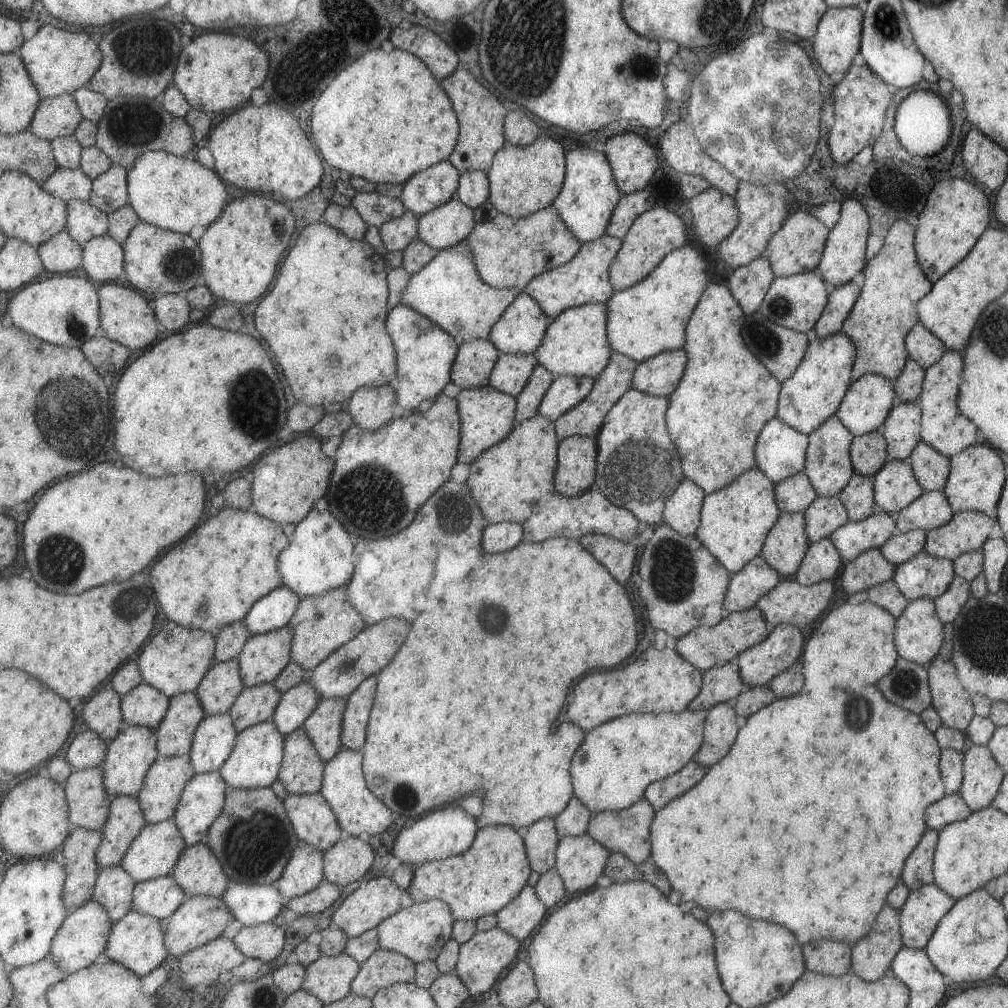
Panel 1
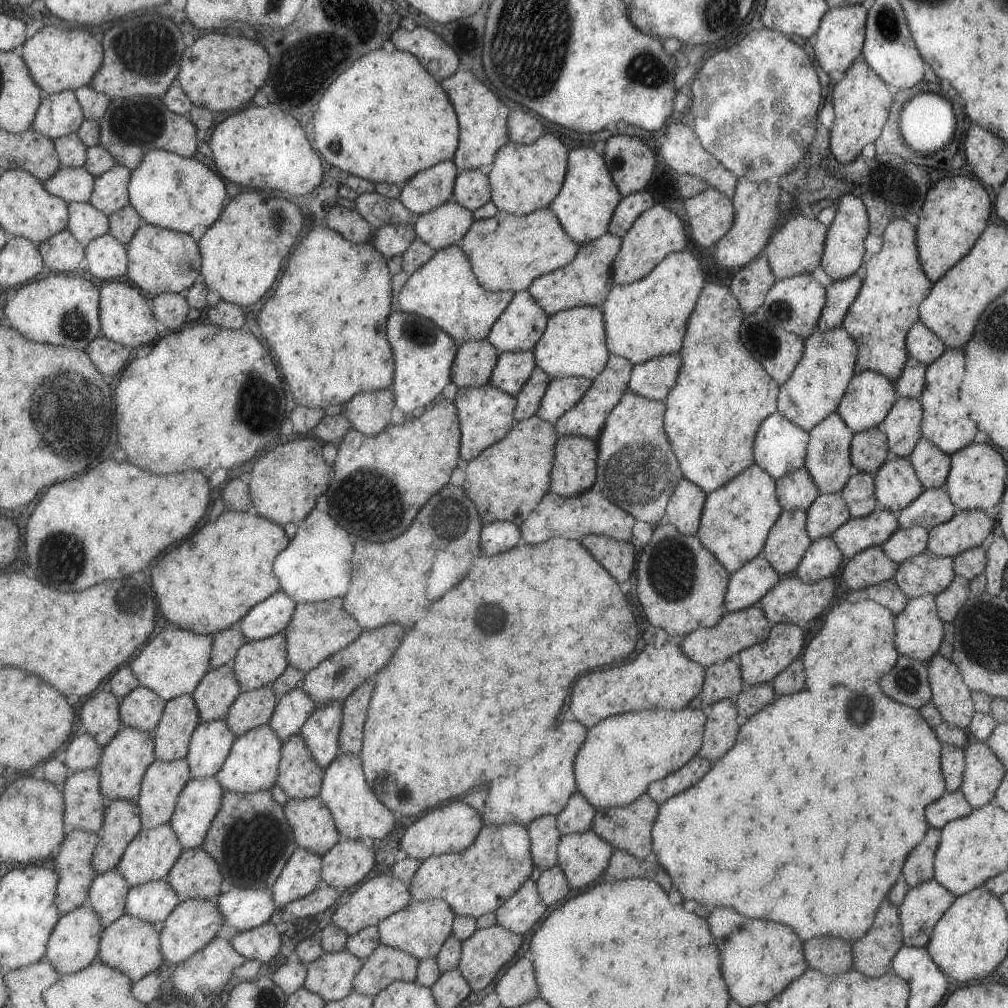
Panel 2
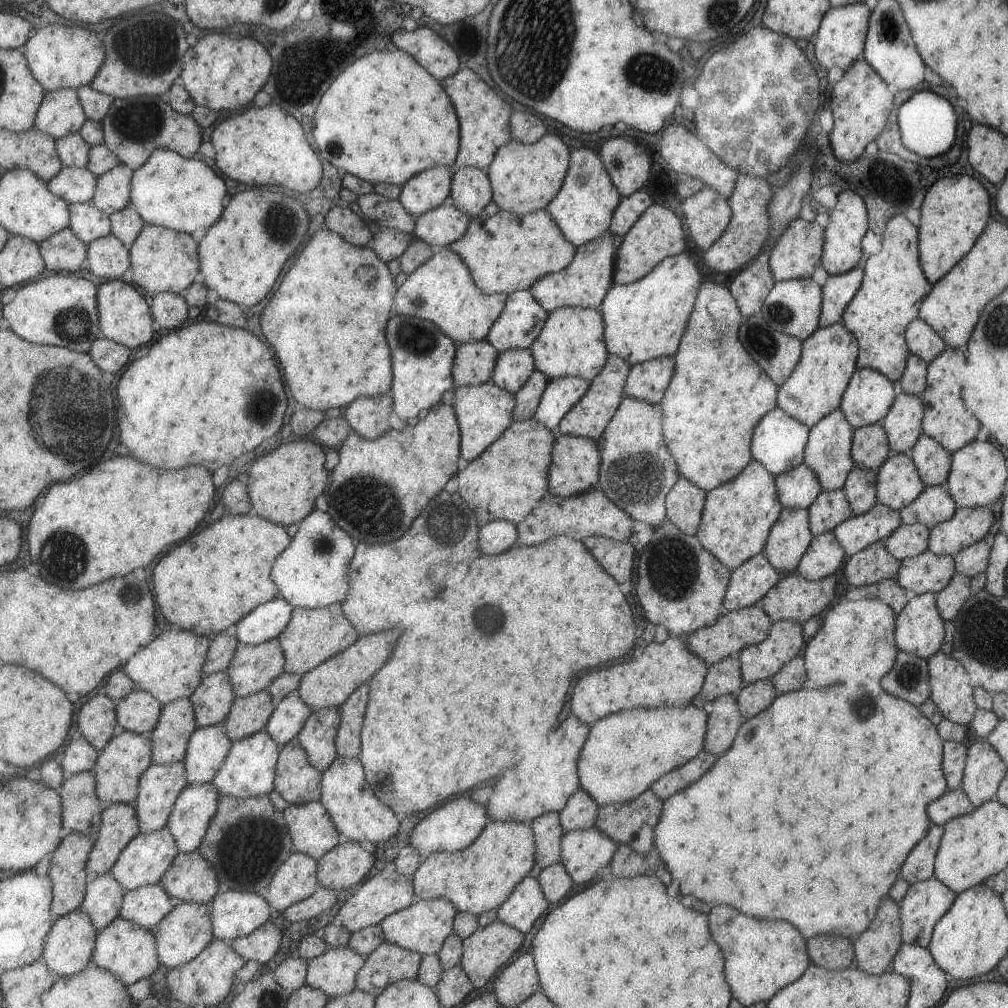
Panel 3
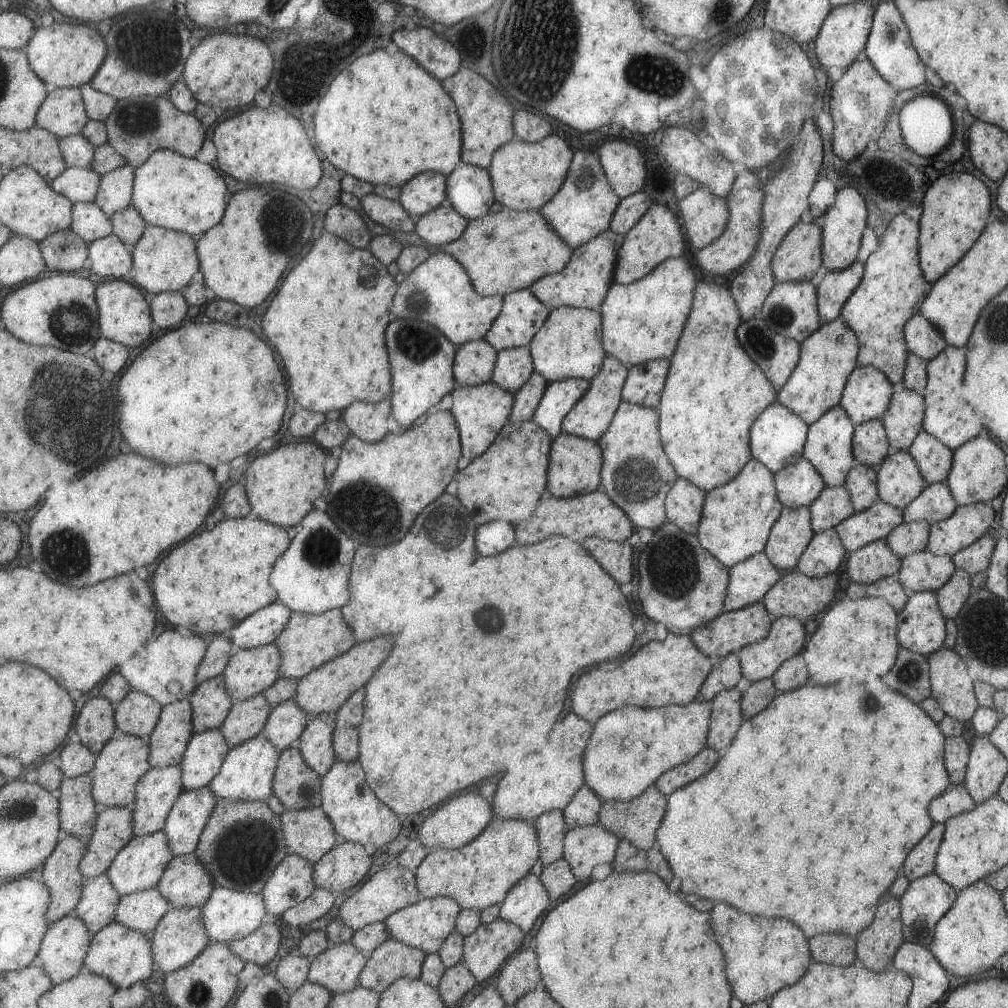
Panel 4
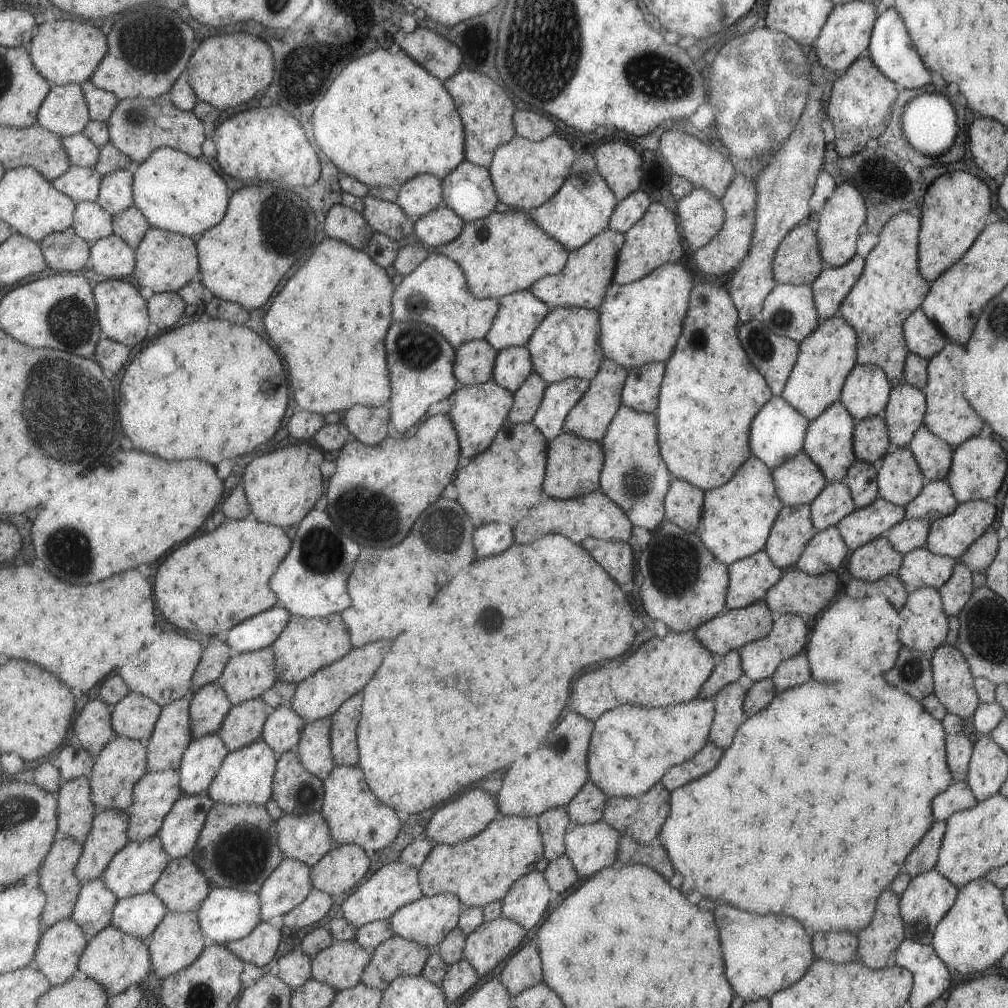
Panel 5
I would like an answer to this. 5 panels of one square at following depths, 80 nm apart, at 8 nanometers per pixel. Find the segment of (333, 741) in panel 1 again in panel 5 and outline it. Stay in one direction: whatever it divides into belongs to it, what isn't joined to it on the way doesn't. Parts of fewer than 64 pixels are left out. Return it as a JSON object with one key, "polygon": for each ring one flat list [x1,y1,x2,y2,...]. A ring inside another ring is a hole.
{"polygon":[[333,716,307,723,298,744,298,753,305,768,322,781,329,778,338,765,332,751,333,723]]}

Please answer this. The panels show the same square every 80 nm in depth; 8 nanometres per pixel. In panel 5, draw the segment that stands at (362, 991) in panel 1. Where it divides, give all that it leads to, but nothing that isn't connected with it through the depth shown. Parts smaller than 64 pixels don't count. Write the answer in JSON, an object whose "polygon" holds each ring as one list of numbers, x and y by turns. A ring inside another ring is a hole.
{"polygon":[[395,935,373,951,362,981,384,991,402,975,422,975,432,951,427,945]]}

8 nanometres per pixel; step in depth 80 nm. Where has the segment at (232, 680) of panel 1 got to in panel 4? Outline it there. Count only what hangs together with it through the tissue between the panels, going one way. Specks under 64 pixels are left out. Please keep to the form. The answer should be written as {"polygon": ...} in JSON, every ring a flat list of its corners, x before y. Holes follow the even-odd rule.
{"polygon":[[224,674,199,684,189,699,194,708,195,733,221,728,235,704]]}

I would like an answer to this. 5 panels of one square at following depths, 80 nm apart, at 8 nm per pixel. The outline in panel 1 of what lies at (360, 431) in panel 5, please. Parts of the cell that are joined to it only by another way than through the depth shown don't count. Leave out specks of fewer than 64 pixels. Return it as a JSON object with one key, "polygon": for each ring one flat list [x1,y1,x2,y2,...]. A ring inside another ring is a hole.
{"polygon":[[395,384,380,387,365,385,355,392,345,407,351,412,355,424,374,431,393,420,397,403]]}

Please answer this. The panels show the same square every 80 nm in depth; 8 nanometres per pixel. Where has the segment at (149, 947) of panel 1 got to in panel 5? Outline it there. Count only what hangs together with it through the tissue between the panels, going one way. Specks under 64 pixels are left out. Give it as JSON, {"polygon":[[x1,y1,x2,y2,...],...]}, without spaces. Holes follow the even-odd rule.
{"polygon":[[111,924,109,927,104,928,95,938,89,939,89,941,90,943,80,960,79,974,89,976,103,983,104,987,110,992,110,996,125,992,133,985,139,985,139,982,143,982,145,976,151,974,153,969,152,952,149,952,149,946,143,942,142,938,133,936]]}

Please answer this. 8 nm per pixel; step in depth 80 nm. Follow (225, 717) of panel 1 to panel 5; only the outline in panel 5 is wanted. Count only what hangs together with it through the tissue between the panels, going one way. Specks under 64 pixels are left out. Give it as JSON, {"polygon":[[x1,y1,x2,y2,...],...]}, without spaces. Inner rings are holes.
{"polygon":[[220,733,194,737,179,770,184,792,196,795,209,791,213,779,229,755,230,748]]}

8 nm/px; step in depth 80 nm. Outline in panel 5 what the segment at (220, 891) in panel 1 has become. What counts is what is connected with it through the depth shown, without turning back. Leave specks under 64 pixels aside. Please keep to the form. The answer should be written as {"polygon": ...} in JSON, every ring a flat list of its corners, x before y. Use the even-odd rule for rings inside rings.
{"polygon":[[192,856,172,859,154,891,176,913,198,912,213,884]]}

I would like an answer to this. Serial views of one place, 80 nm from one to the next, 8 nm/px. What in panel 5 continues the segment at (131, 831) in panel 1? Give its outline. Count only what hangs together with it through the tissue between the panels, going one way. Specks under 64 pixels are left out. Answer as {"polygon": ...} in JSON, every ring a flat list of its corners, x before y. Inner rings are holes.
{"polygon":[[123,809,99,811,94,818,90,838,76,868,82,882,103,878,104,872,119,851,130,843,130,813]]}

